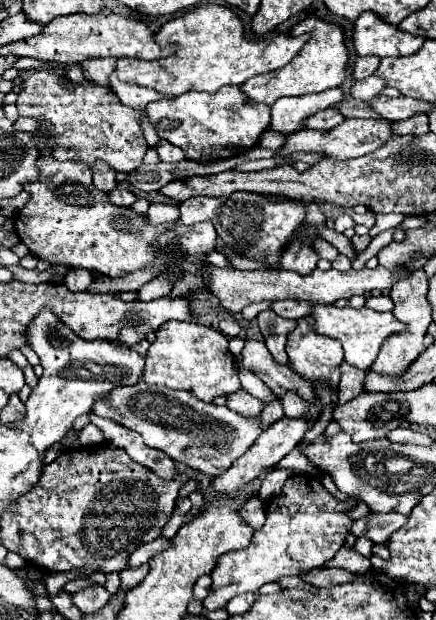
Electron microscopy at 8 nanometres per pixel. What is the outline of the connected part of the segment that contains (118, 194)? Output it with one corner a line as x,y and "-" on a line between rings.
115,187
111,193
109,193
109,199
113,205
121,205
121,207
129,207
135,203
135,193
131,193
129,189
125,187

